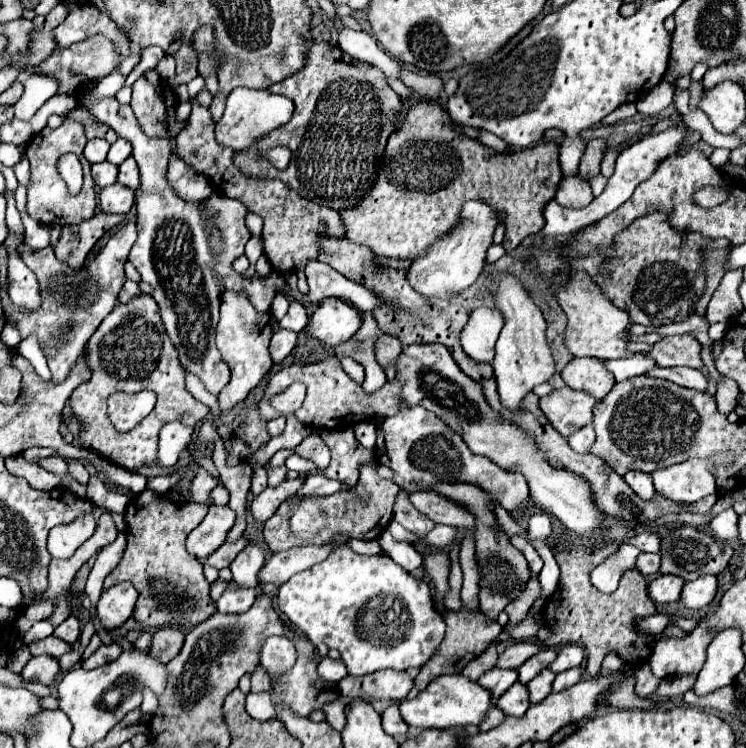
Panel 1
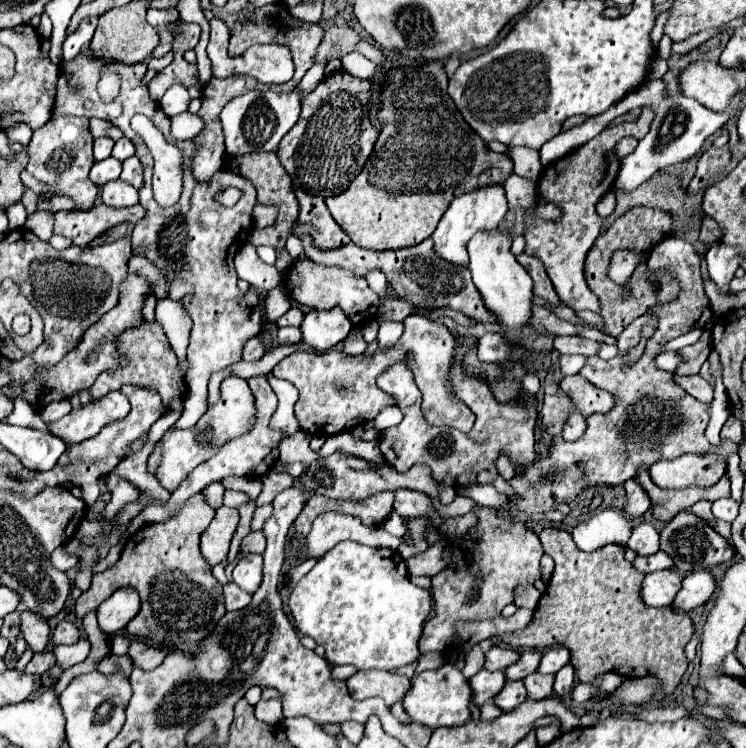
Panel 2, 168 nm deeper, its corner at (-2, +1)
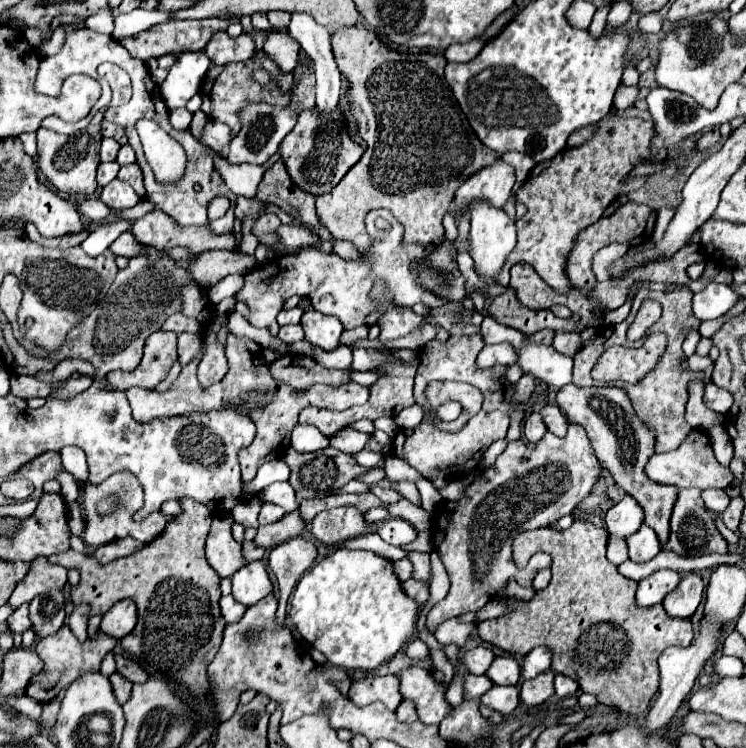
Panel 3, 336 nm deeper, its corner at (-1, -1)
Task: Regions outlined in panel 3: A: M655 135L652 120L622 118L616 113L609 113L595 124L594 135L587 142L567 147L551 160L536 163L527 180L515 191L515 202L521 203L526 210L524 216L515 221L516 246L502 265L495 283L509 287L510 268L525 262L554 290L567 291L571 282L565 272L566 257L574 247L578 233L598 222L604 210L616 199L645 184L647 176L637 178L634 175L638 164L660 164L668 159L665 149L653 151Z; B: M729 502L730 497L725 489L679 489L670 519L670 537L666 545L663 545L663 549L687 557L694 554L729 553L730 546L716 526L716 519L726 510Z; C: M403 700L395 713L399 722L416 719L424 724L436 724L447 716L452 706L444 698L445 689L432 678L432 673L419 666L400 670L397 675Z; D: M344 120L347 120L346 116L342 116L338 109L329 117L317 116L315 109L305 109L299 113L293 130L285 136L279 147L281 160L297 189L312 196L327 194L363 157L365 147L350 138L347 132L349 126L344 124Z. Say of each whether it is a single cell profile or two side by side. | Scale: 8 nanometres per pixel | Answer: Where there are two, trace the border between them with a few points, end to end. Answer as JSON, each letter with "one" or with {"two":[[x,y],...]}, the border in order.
{"A":"one","B":{"two":[[701,491],[700,497],[703,503],[720,515]]},"C":{"two":[[403,699],[408,698],[416,706],[417,718]]},"D":"one"}

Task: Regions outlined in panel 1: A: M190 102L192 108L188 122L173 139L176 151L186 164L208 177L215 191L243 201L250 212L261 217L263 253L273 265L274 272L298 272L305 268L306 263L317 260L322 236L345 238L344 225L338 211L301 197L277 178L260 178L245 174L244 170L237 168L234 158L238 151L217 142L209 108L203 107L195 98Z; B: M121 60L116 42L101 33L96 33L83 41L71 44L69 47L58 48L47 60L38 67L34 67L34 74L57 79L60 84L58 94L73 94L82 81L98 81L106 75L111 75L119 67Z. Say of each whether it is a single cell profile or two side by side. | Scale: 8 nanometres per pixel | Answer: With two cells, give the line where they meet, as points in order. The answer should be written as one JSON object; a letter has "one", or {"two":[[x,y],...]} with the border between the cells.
{"A":"one","B":"one"}

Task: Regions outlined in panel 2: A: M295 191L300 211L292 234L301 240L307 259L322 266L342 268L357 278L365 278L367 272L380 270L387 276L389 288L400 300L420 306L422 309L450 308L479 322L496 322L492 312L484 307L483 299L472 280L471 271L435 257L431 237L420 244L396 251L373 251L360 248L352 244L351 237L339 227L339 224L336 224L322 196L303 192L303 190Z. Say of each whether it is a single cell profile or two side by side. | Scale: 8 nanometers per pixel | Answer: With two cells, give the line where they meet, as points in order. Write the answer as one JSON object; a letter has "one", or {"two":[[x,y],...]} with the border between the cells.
{"A":{"two":[[299,238],[305,234],[315,247],[323,250],[334,250],[351,243]]}}

